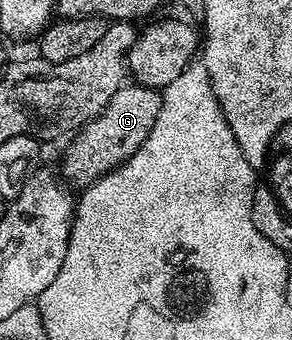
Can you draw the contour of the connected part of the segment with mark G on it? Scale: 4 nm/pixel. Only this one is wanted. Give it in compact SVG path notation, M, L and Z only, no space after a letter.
M121 85L100 116L91 119L72 135L73 143L66 148L65 159L60 166L63 174L65 169L64 177L74 187L84 188L124 164L151 136L151 128L155 128L155 120L159 120L159 108L163 108L161 96L162 91L152 86Z

